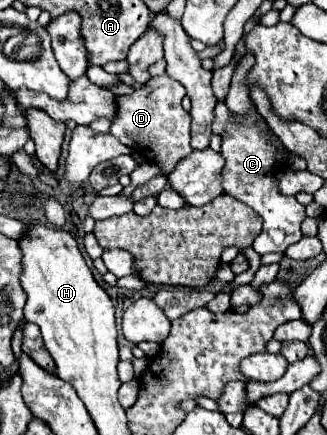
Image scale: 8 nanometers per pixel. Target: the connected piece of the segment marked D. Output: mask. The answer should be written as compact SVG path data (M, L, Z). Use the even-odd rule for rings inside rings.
M168 74L148 80L144 88L138 88L128 96L118 96L118 118L112 122L110 134L128 148L140 150L146 160L162 166L166 174L170 174L174 166L192 152L190 114L182 108L184 96L184 86L172 80Z

